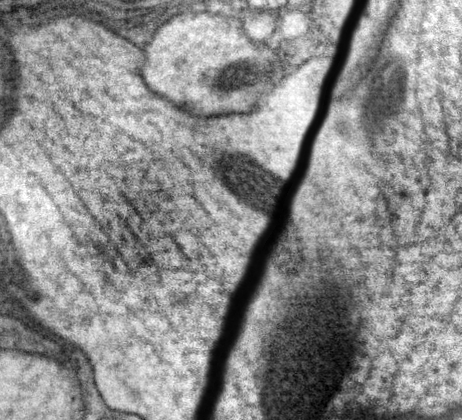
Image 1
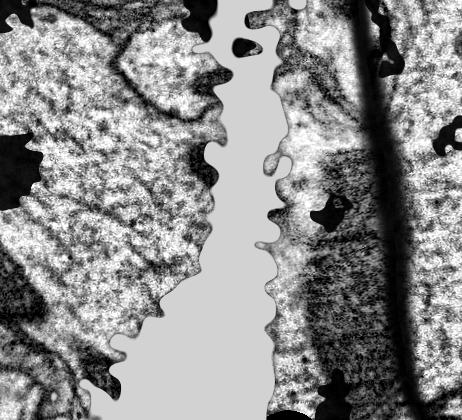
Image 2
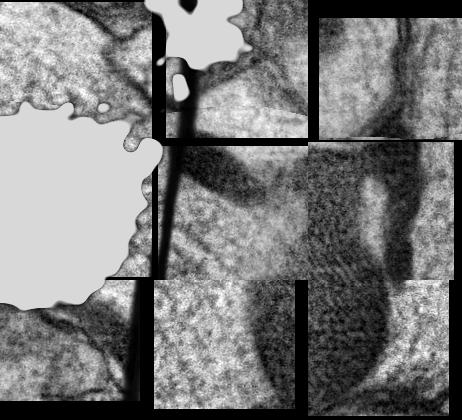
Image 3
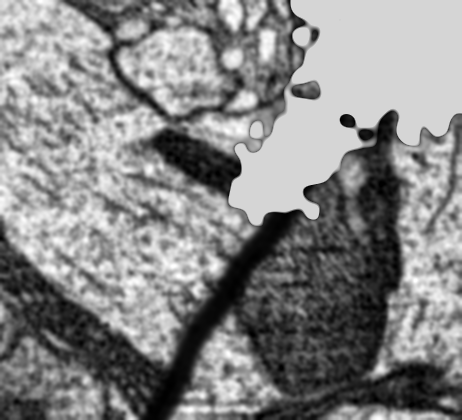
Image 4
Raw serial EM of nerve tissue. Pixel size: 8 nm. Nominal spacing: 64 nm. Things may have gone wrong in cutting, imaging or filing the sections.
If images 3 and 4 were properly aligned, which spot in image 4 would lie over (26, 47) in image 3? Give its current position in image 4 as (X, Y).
(35, 50)

